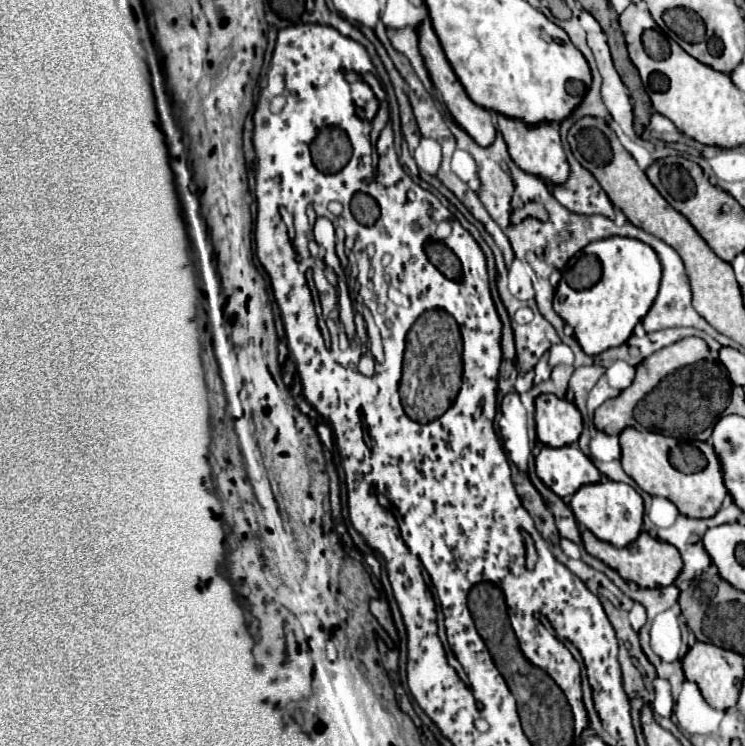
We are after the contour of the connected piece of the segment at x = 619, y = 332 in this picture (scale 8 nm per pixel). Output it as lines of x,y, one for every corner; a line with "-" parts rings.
609,237
589,243
583,253
595,253
599,257
603,267
601,281
583,291
569,289
569,285
561,281
555,291
553,307
563,321
573,327
581,349
595,357
611,347
623,345
631,337
633,327
647,315
659,291
661,265
657,253
649,245
629,237

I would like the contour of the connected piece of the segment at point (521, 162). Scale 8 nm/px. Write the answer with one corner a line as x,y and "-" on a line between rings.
499,115
499,131
503,133
503,139
509,147
511,159
521,171
543,179
547,185
563,185
569,179
569,163
557,127
537,125
537,129
529,129
529,125
523,121
509,121
509,117

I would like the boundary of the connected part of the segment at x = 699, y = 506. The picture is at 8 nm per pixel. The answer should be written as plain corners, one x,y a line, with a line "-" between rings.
627,427
621,435
621,463
623,463
623,471
649,495
653,497
665,497
671,503
677,505
677,509
687,515
687,517
695,517
695,519
707,519
713,517
725,495
727,489
721,481
721,465
717,461
717,455
713,453
713,447
706,442
695,441
695,444
707,457
707,467
693,473
693,475
685,475
679,473
671,467
669,463
669,451
671,447
675,447
675,439
673,437
665,437
661,433
651,433
651,431
637,431
633,427

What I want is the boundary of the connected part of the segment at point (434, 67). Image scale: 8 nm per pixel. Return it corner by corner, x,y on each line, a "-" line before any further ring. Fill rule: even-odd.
427,15
427,17
421,21
421,25
417,27
417,35
419,35
419,51
421,51
421,57
423,57
423,61
425,61
425,67
427,67
429,75
431,75
433,85
435,85
437,91
443,95
443,103
447,105
447,109
449,109
449,113
453,115
453,119
455,119
481,147
491,145
493,139
495,139
495,127
493,127
493,123
491,123
491,115
489,115
487,109
481,109
479,105
475,105
475,103
469,99
469,95
465,93
461,81
459,81
457,75
453,73
453,69
451,69
451,65
449,65
449,61
447,61
447,57
445,57
445,53
443,53
443,49
441,49
441,45
439,45
439,39
437,39
433,27
431,27
429,15

